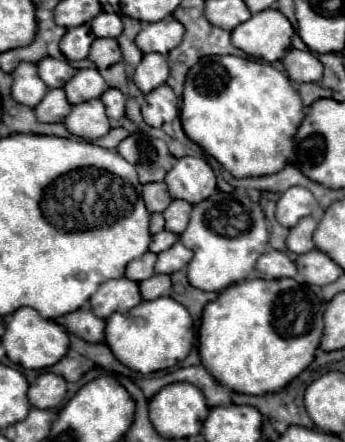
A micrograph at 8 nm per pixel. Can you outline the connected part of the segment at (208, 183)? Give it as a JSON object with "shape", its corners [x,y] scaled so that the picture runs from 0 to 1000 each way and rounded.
{"shape":[[[528,355],[481,396],[487,432],[504,450],[568,464],[626,432],[626,396],[580,355]]]}

